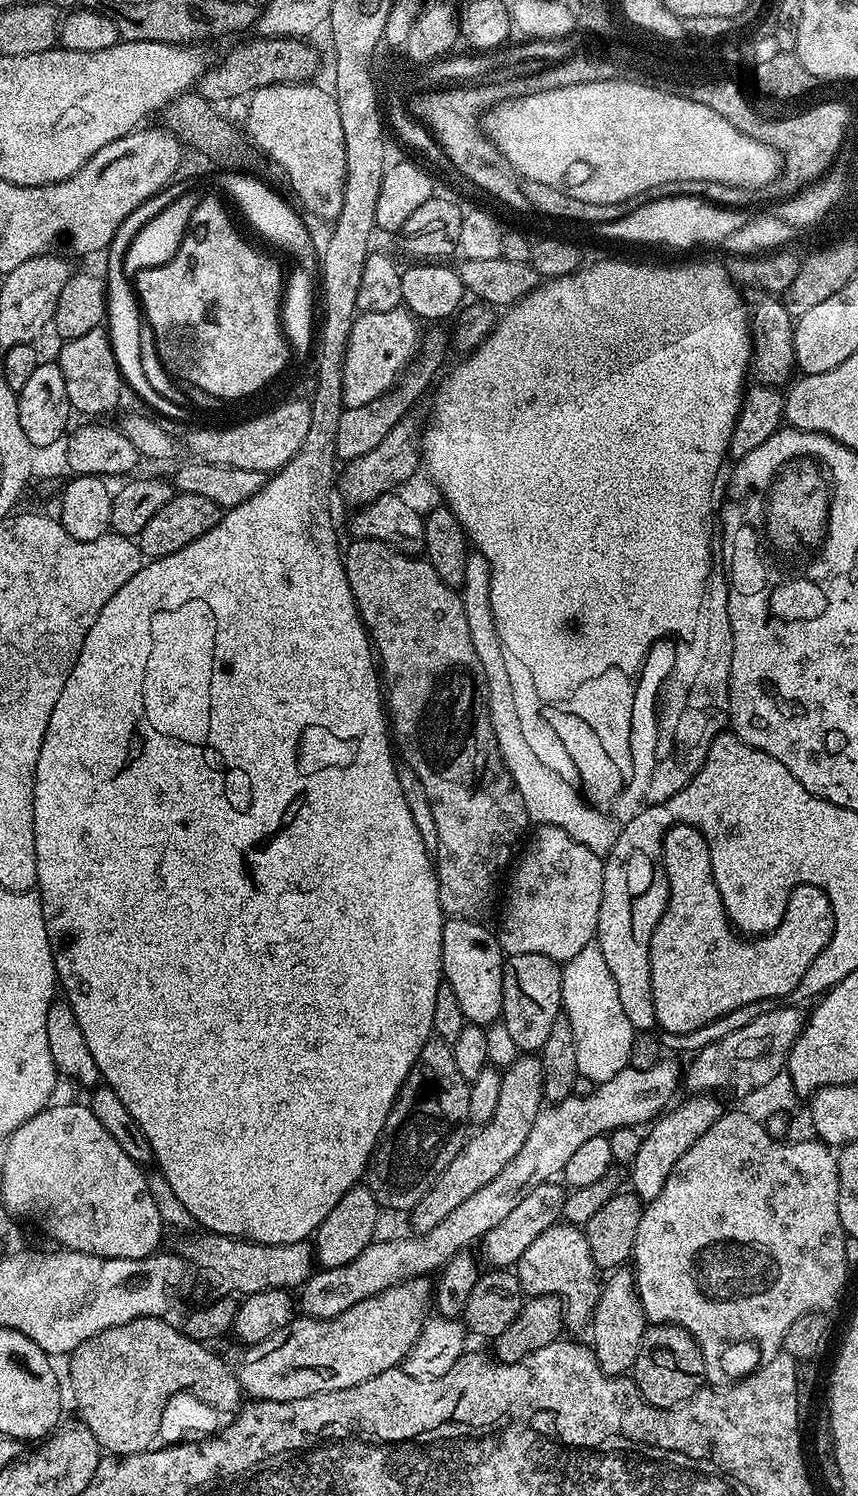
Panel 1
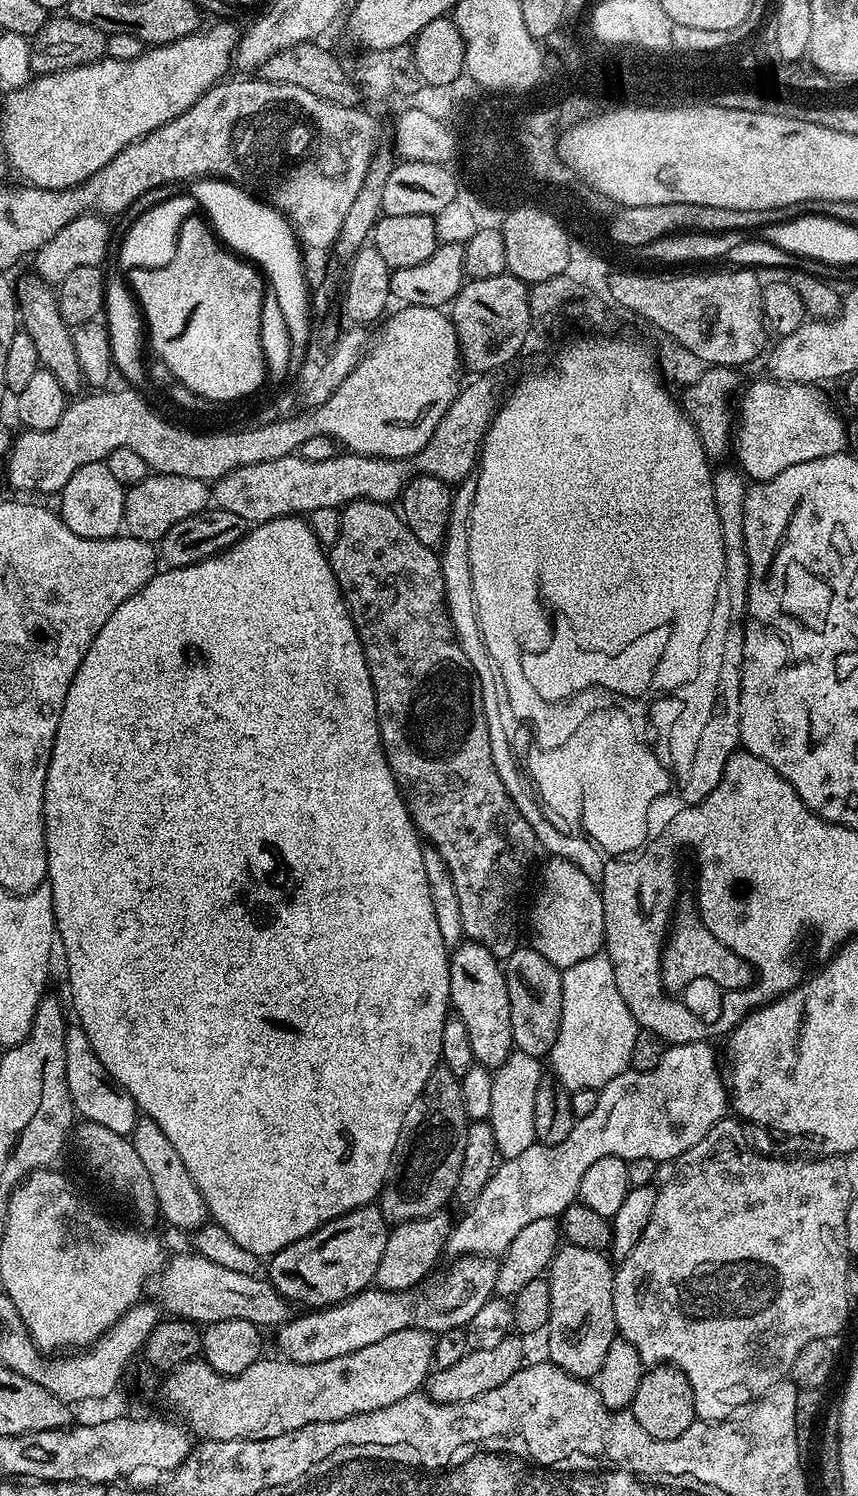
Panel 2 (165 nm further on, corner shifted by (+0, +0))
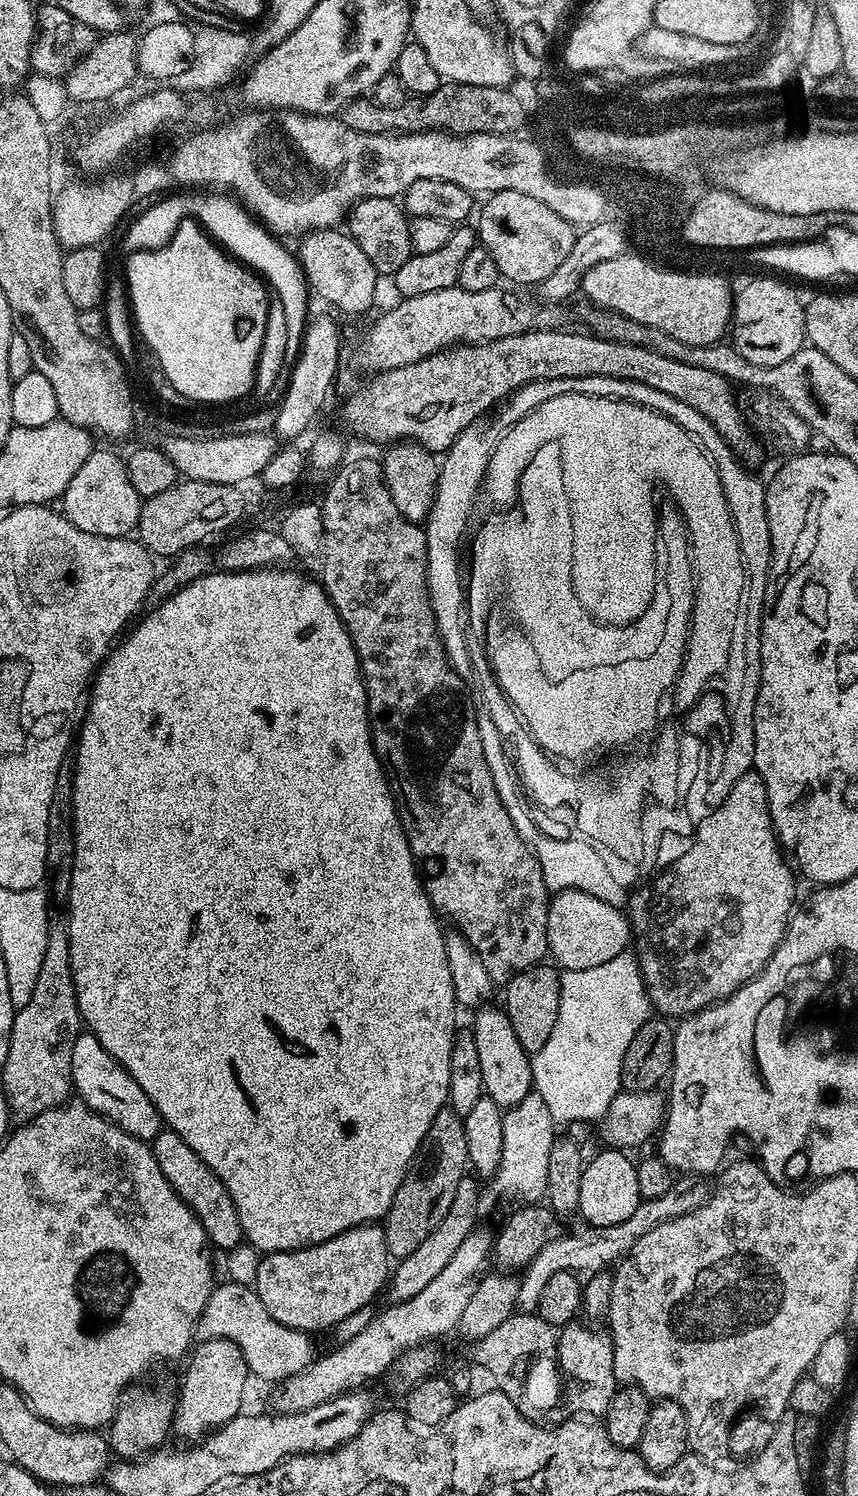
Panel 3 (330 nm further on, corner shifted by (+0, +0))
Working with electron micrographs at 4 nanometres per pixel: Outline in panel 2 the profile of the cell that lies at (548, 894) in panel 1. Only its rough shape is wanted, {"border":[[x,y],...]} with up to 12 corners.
{"border":[[551,857],[532,940],[566,969],[604,948],[597,881]]}

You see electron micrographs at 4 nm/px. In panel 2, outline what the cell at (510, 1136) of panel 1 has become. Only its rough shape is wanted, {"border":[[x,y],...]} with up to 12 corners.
{"border":[[453,1217],[395,1225],[374,1281],[411,1292],[445,1255]]}

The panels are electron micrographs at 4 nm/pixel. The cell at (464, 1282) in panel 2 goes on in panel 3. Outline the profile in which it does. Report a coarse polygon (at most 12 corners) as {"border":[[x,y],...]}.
{"border":[[217,1283],[197,1341],[226,1338],[253,1377],[279,1382],[318,1358],[255,1287]]}

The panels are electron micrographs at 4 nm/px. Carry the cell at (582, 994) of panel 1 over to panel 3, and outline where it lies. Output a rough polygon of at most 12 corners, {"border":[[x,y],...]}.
{"border":[[631,951],[561,971],[532,1086],[557,1125],[603,1120],[654,1009]]}

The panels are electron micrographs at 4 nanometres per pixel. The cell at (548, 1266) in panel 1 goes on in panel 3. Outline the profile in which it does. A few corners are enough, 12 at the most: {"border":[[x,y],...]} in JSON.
{"border":[[579,1322],[559,1329],[563,1403],[600,1418],[614,1398],[612,1338]]}

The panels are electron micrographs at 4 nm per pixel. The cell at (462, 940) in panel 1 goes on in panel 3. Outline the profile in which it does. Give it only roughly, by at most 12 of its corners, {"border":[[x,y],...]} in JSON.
{"border":[[503,1007],[470,1024],[484,1095],[501,1110],[533,1091],[530,1053]]}

